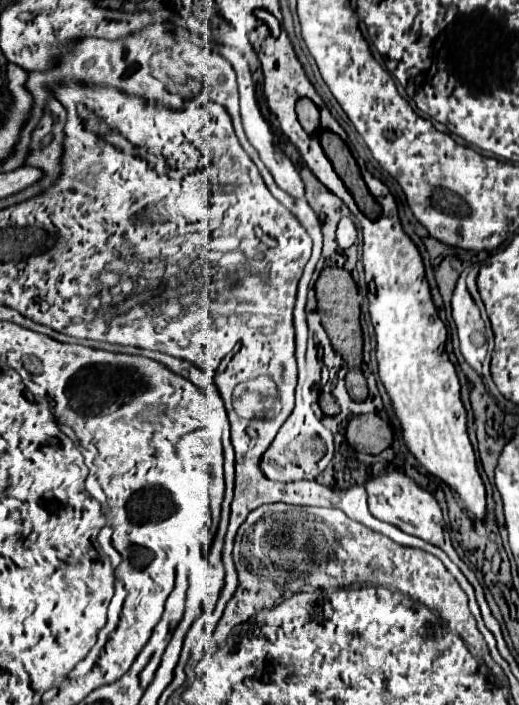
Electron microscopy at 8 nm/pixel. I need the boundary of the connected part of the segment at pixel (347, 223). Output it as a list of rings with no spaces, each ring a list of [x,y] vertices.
[[[343,217],[337,227],[337,243],[341,249],[349,249],[357,241],[357,227],[349,217]]]

